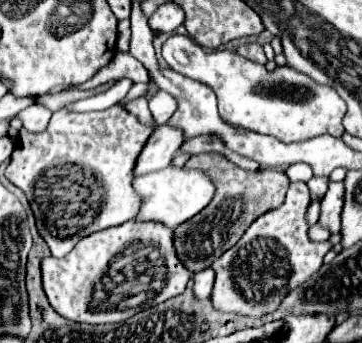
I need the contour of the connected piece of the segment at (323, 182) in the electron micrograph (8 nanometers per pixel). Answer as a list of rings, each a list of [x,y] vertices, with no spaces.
[[[313,177],[307,185],[311,189],[313,199],[323,199],[323,195],[327,191],[327,185],[329,185],[329,177]]]

